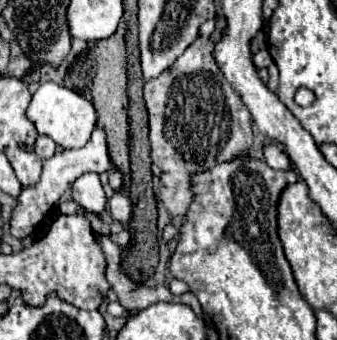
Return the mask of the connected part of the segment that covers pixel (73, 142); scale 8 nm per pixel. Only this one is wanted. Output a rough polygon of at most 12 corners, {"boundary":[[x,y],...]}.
{"boundary":[[40,84],[26,116],[62,148],[82,148],[96,128],[92,102]]}

